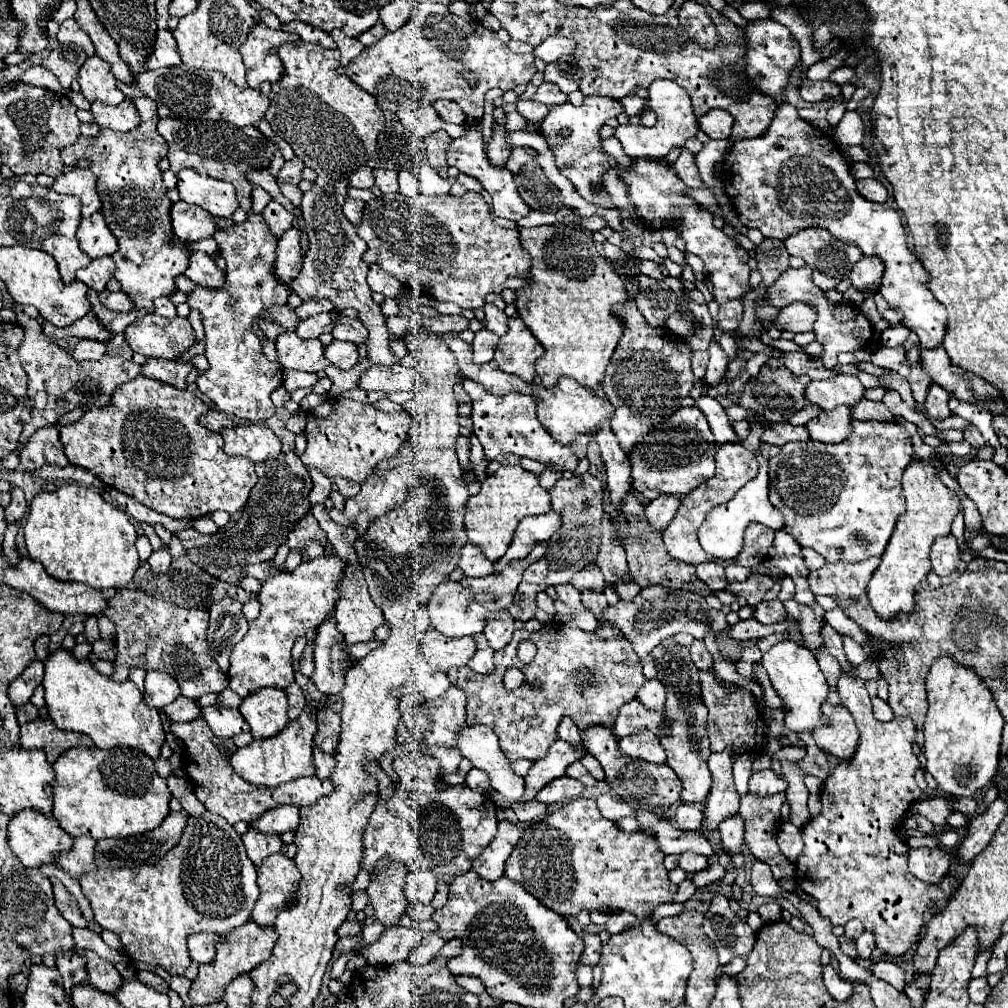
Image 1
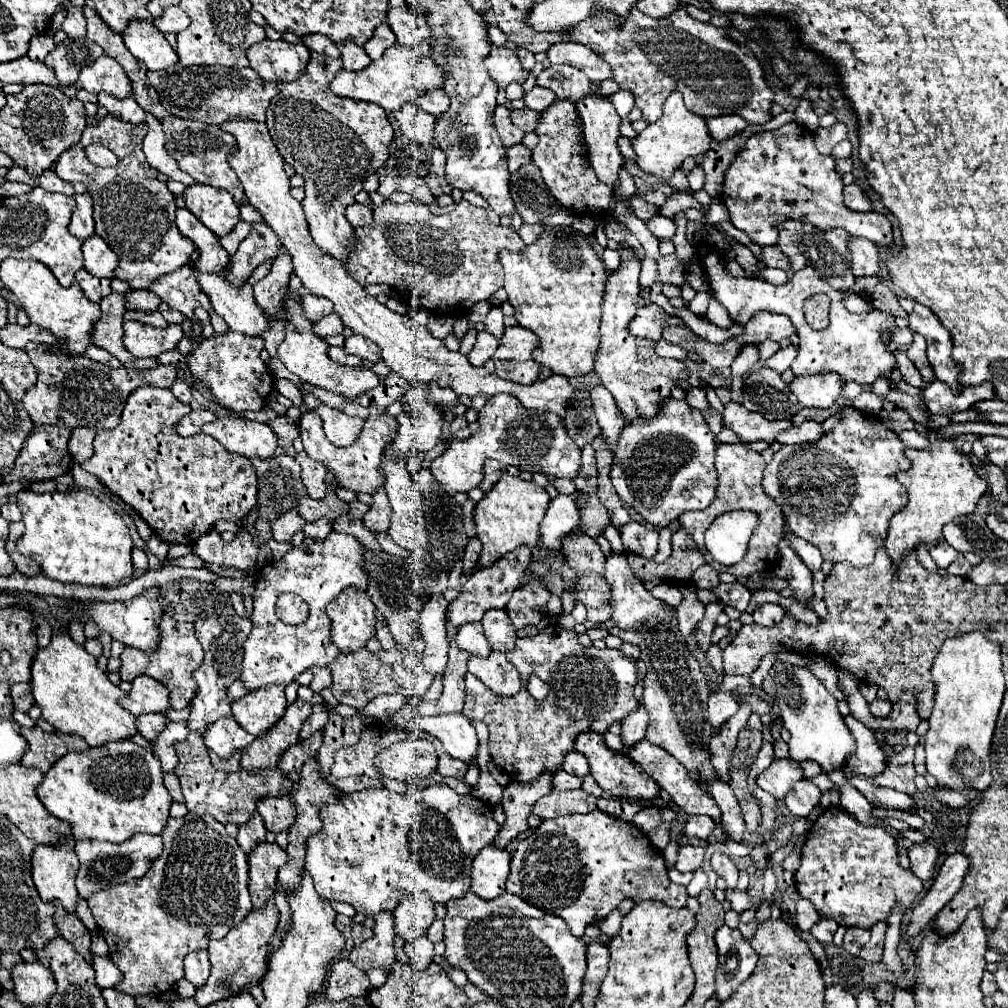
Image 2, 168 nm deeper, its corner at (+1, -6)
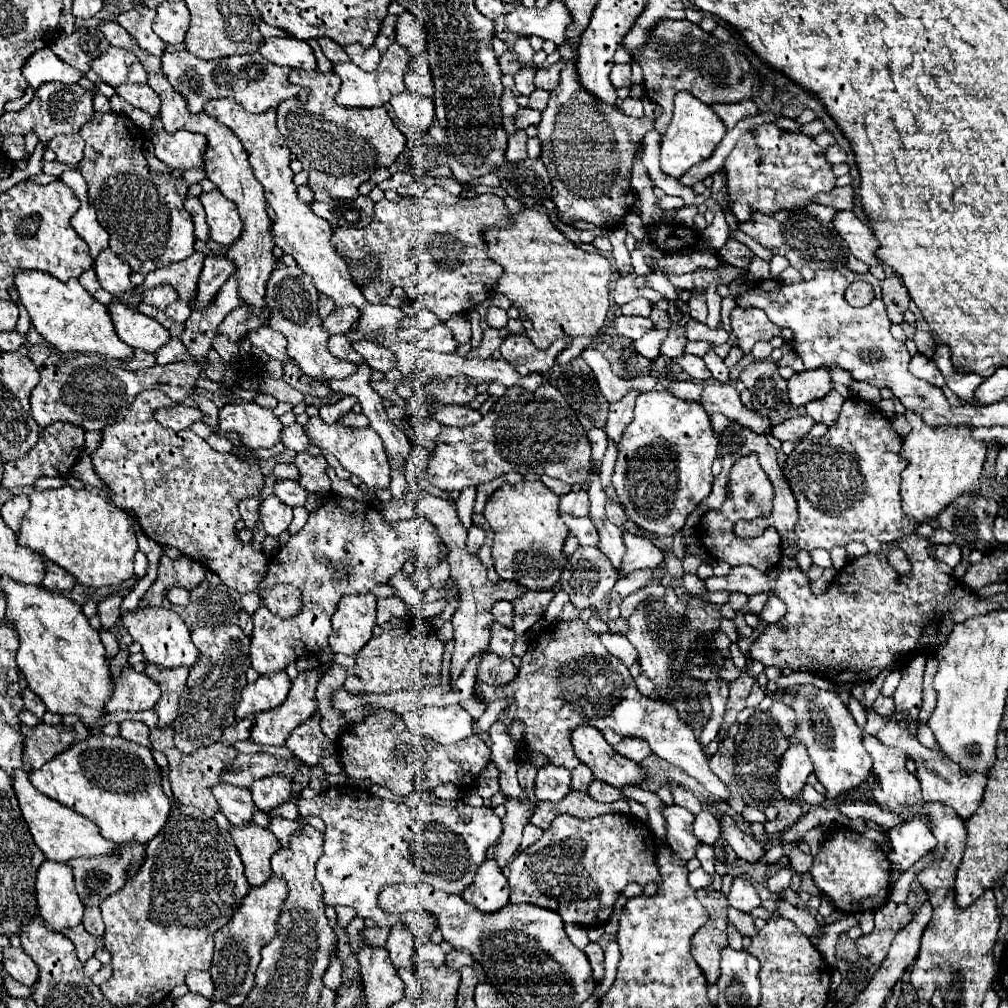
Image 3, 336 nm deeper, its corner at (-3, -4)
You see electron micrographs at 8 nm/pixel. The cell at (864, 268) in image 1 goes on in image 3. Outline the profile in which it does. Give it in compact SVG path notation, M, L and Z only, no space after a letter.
M848 210L838 212L834 218L834 226L836 226L836 232L842 236L842 240L848 244L850 252L858 260L866 262L868 266L880 264L880 260L876 258L876 248L880 244L874 238L874 232L864 222L860 222L854 212L848 212Z

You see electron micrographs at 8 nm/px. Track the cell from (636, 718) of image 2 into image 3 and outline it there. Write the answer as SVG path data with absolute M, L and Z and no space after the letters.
M624 738L616 746L616 752L626 756L626 758L630 758L630 760L634 760L634 762L642 762L642 760L646 760L652 754L648 742L642 740L642 738Z

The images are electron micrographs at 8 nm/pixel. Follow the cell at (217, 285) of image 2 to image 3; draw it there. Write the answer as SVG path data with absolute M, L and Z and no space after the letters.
M270 326L266 328L258 328L254 330L254 334L246 334L246 338L252 346L264 350L268 356L286 362L288 354L286 354L286 338L282 338L282 334L278 334L276 330L272 330Z

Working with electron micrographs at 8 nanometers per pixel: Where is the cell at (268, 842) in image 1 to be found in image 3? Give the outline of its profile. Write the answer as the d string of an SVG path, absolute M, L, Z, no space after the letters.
M220 784L214 786L214 796L222 808L222 814L234 824L234 826L248 826L252 824L256 806L252 800L252 794L248 788L238 788L232 784Z

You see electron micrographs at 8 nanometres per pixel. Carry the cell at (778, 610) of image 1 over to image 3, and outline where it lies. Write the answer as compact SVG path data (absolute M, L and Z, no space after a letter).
M772 596L772 598L766 602L764 610L760 612L760 618L762 618L764 622L772 624L772 622L778 622L784 614L786 614L786 604L784 604L780 598Z

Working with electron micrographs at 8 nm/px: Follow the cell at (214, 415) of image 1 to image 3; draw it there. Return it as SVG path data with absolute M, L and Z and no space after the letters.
M180 404L176 408L170 408L170 410L158 410L156 412L156 420L162 424L162 426L168 426L172 430L186 430L190 428L194 422L202 420L202 412L194 406L186 406L186 404Z

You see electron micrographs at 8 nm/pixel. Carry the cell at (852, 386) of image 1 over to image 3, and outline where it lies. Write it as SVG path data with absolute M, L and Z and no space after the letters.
M816 368L810 372L798 372L788 380L788 396L796 406L824 398L832 390L832 378L828 368Z

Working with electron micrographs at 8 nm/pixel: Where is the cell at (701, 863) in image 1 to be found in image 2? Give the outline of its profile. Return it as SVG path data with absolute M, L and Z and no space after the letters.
M684 844L678 848L676 868L680 872L694 872L698 866L702 866L702 860L704 860L704 848Z

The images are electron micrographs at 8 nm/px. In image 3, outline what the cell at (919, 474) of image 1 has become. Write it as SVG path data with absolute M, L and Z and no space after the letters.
M906 412L912 426L902 446L902 458L908 460L902 472L902 510L918 524L936 518L954 498L976 496L982 486L982 464L986 458L986 442L974 440L968 426L930 428L914 412Z

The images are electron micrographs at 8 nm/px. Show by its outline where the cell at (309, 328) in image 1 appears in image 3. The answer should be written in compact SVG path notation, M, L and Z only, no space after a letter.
M348 306L334 310L328 318L322 320L322 326L330 334L346 334L356 320L358 320L358 310L354 306Z

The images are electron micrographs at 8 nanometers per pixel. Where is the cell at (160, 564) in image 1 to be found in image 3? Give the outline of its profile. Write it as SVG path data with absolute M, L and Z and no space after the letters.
M146 606L146 608L136 608L134 612L120 614L120 622L126 628L126 632L142 646L146 662L164 666L164 668L174 668L174 666L192 666L198 660L198 650L190 640L190 630L184 624L184 620L162 606Z

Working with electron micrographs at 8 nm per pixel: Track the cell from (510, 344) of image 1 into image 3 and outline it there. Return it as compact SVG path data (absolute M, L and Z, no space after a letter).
M508 334L500 346L500 354L522 376L532 372L546 374L554 366L554 358L566 346L566 340L556 340L546 350L540 350L530 342L530 338L526 338L526 334Z

